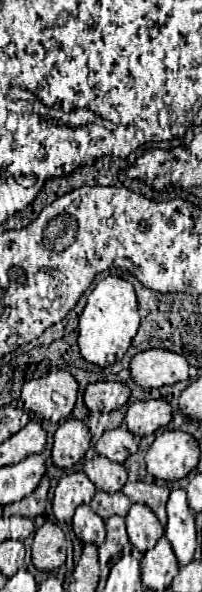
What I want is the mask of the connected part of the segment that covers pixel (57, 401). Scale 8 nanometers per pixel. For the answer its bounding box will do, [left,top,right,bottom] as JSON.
[23,371,77,423]

